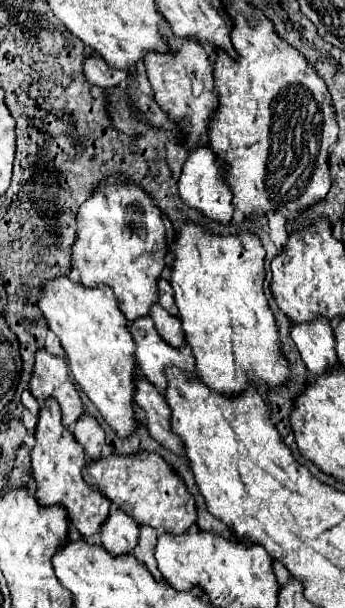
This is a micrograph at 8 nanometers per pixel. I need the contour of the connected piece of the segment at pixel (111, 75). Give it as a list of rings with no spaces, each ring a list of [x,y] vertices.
[[[91,54],[91,56],[85,60],[83,72],[85,72],[85,78],[87,78],[91,84],[101,86],[101,88],[115,88],[115,86],[119,86],[121,82],[125,82],[127,76],[129,76],[125,70],[117,70],[117,68],[107,66],[107,62],[105,62],[99,54]]]

